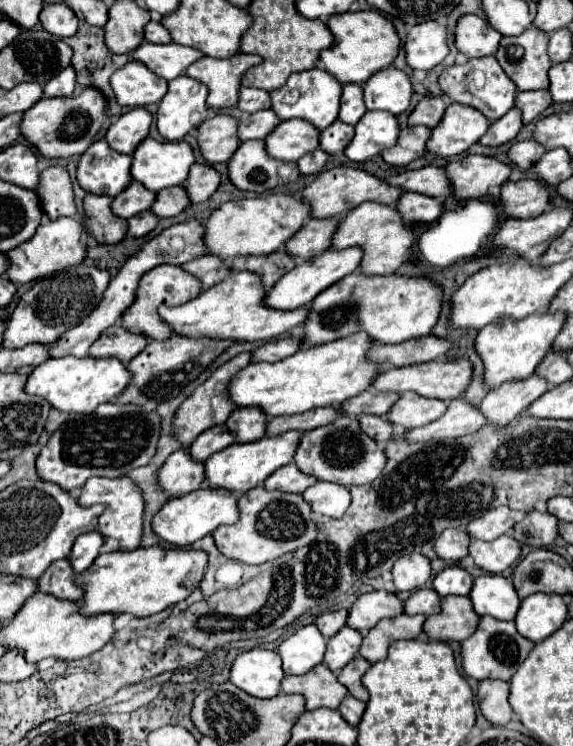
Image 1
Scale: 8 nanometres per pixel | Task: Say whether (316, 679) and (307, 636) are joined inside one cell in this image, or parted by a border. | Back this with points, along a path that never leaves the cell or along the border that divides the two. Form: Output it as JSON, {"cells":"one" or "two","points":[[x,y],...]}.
{"cells":"two","points":[[285,676],[302,676],[304,673],[309,673],[316,665],[319,665],[323,662]]}

